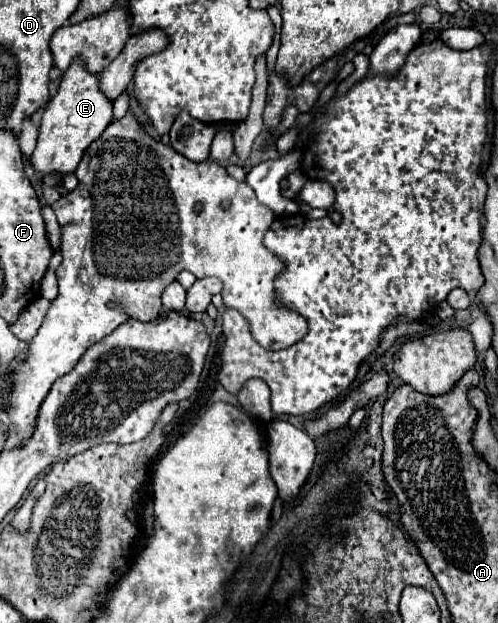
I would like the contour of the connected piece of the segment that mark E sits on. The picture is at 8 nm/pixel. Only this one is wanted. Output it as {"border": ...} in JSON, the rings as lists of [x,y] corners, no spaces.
{"border":[[[77,56],[71,66],[65,70],[57,94],[49,100],[45,106],[41,126],[39,126],[39,138],[35,152],[31,156],[31,162],[37,172],[41,174],[67,174],[73,172],[85,152],[85,148],[101,136],[101,132],[107,128],[107,124],[113,118],[113,102],[107,100],[107,96],[99,90],[99,74],[93,74],[87,70],[81,56]]]}

